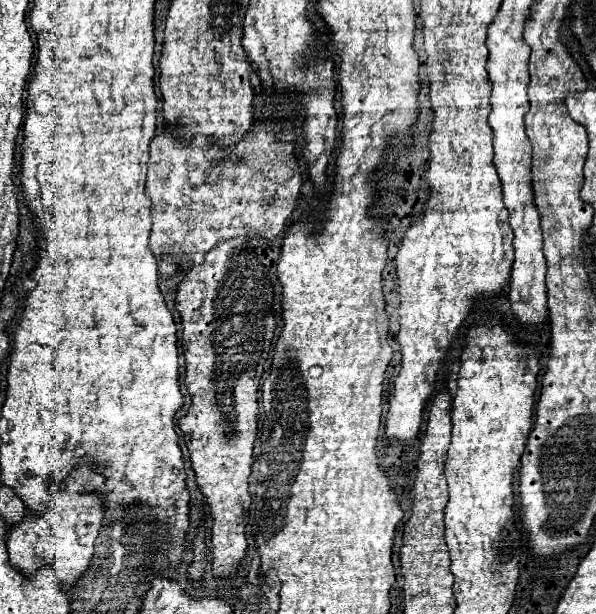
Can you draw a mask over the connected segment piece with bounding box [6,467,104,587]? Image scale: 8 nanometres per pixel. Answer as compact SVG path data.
M78 467L60 487L52 487L52 505L42 515L26 513L24 523L16 527L16 531L8 533L8 555L10 565L20 571L24 577L34 575L42 565L50 565L58 577L58 583L76 585L80 575L88 569L94 541L102 527L102 501L100 495L94 493L96 487L104 483L104 477L88 467Z

